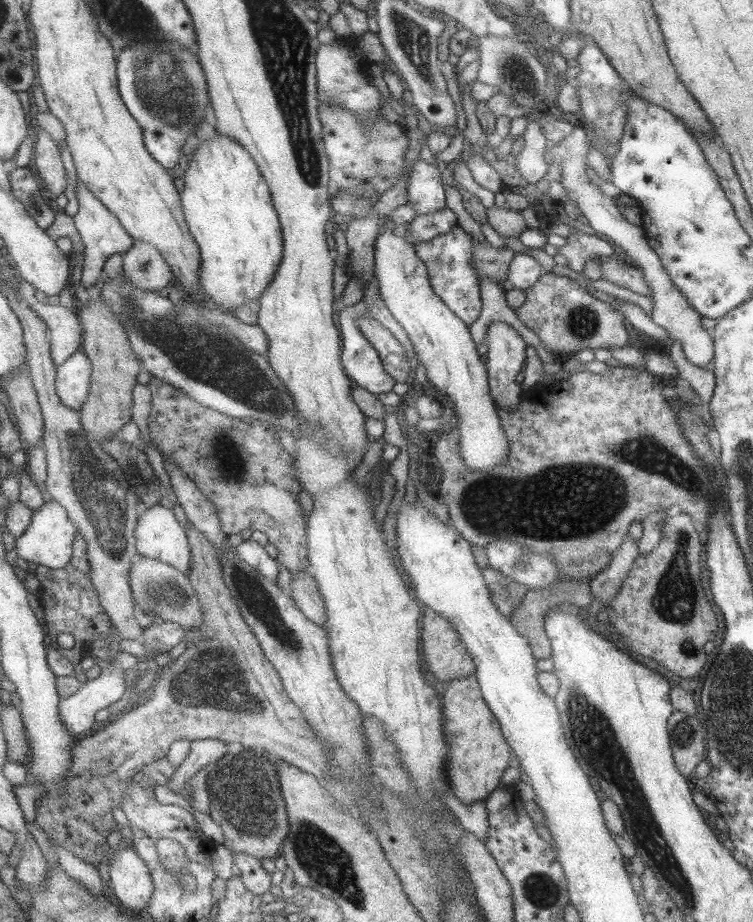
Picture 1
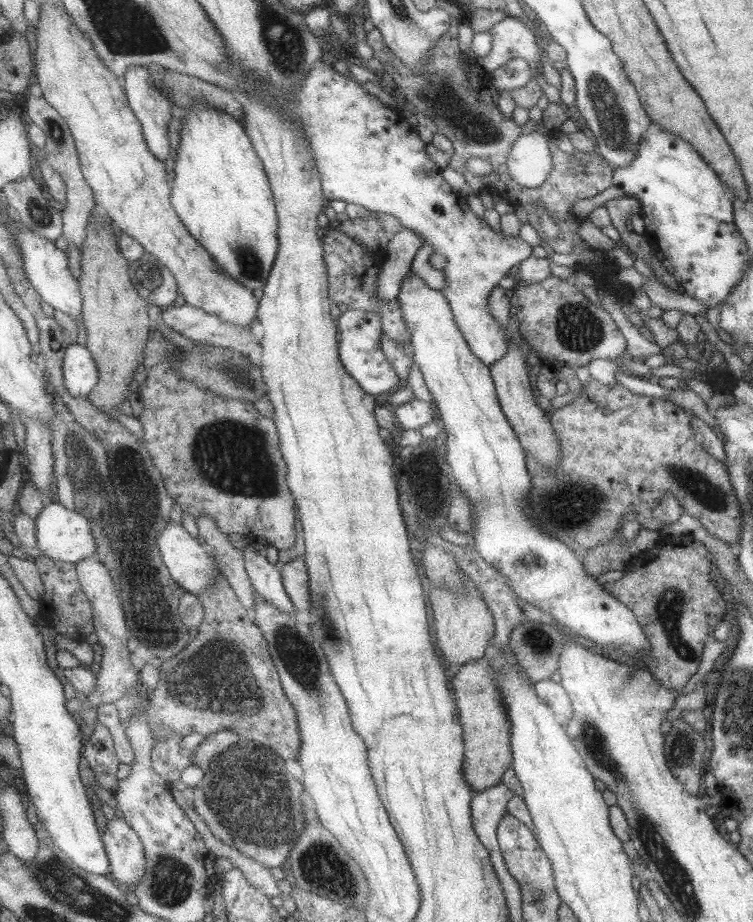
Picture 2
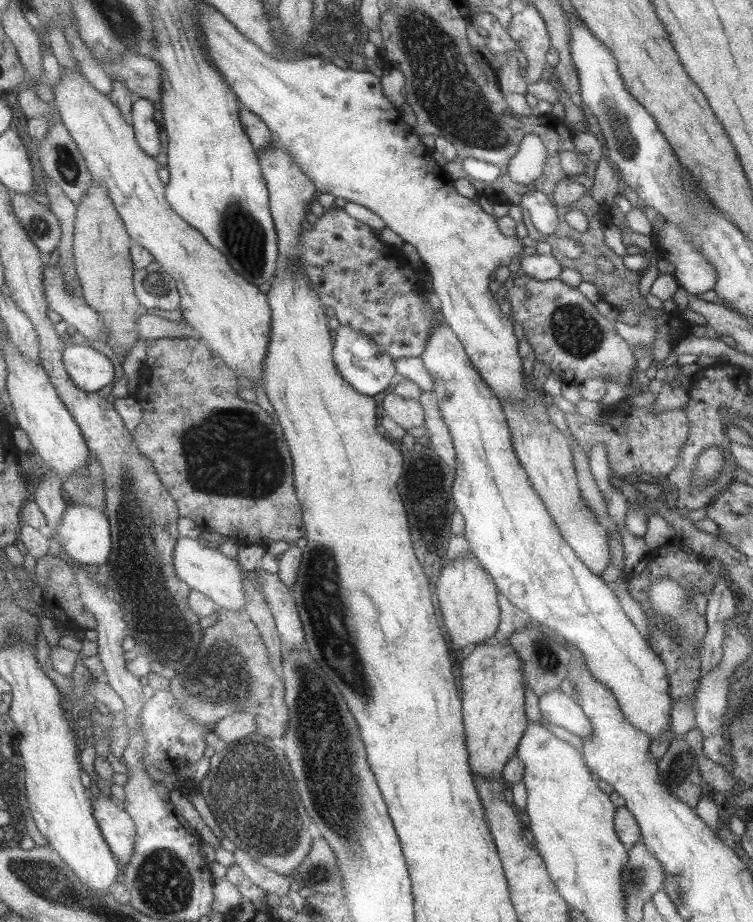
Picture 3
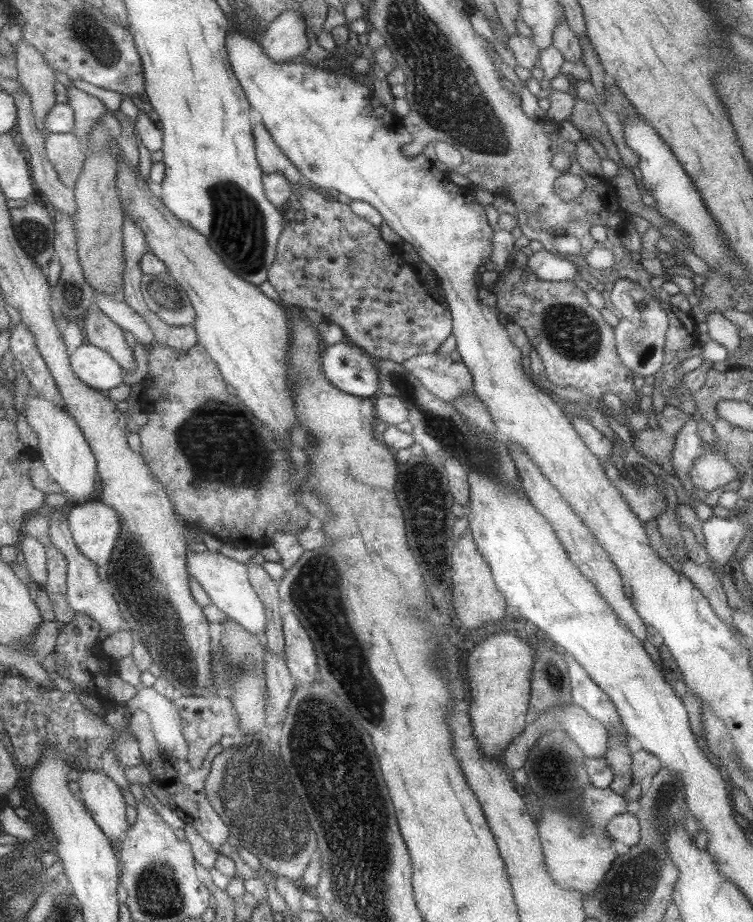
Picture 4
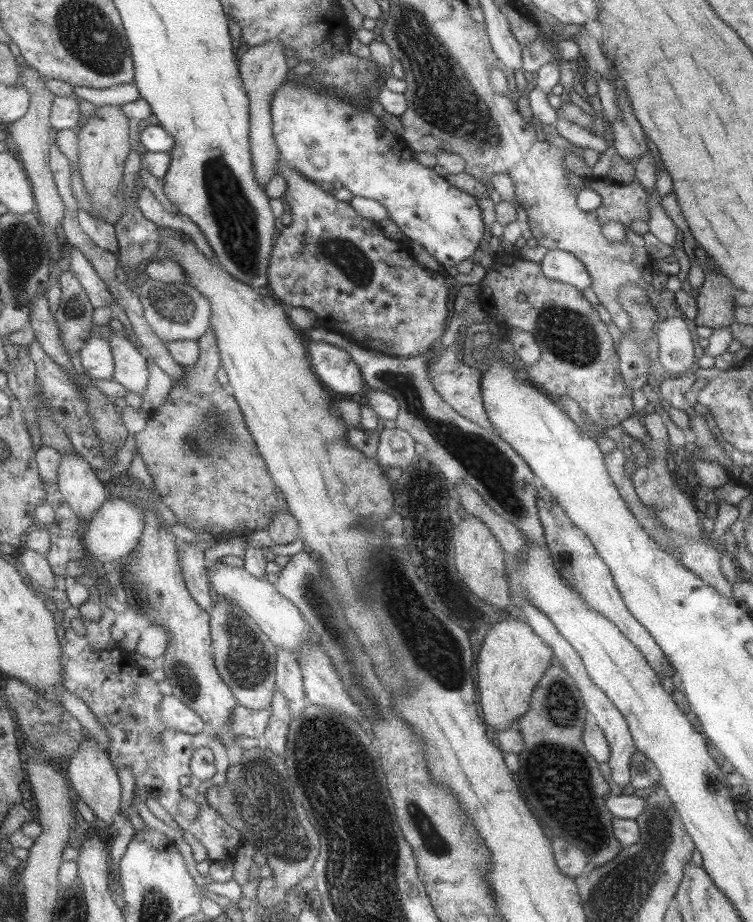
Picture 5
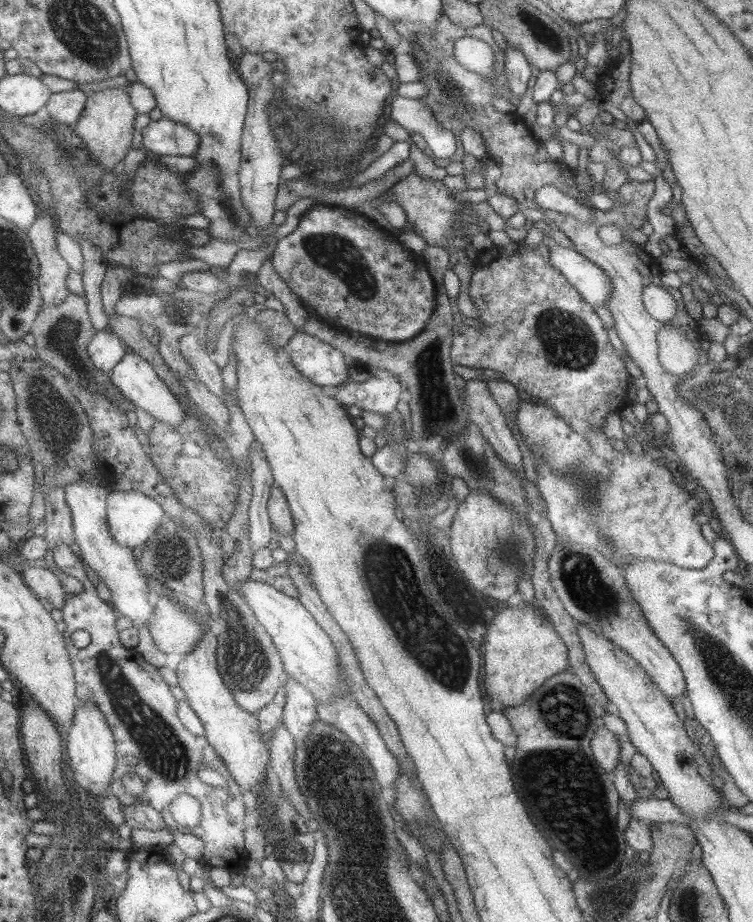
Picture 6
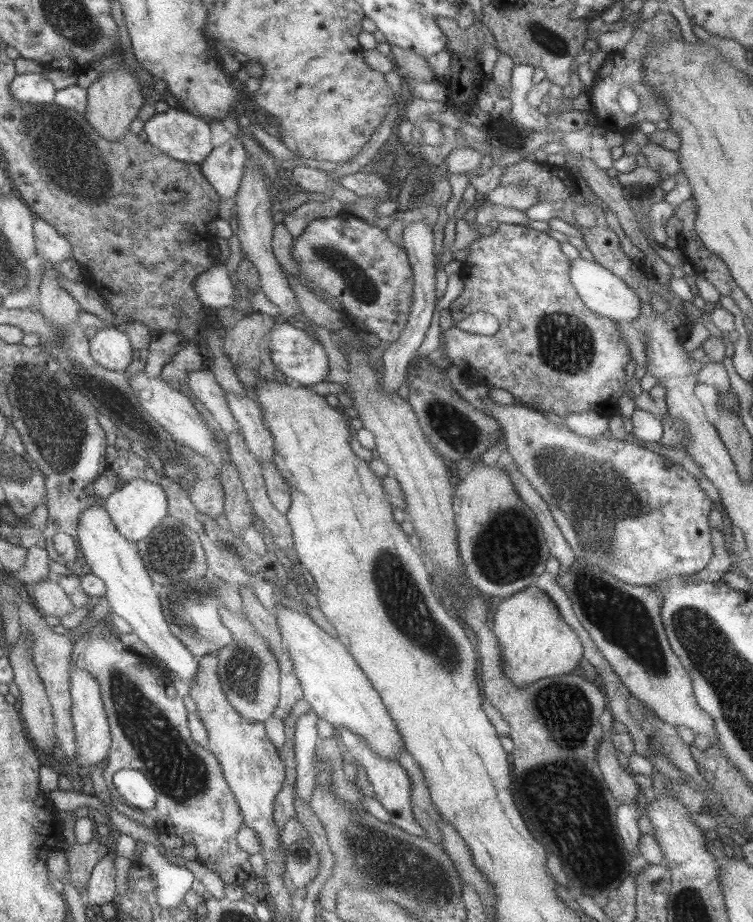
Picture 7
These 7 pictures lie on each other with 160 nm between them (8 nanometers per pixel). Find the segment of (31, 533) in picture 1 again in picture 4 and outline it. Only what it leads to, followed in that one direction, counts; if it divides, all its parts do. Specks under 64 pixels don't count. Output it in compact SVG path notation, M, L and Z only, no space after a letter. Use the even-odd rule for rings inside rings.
M99 499L89 500L72 508L68 521L81 552L100 567L107 564L121 532L118 513Z

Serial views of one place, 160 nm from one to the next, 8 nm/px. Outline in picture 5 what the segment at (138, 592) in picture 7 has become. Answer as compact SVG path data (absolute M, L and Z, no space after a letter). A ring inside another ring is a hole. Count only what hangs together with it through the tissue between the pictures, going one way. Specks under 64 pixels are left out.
M79 453L62 454L61 464L58 472L59 491L65 497L65 500L73 507L73 510L80 516L81 530L84 534L91 519L94 518L103 504L109 498L108 488L104 482L97 478L93 465Z

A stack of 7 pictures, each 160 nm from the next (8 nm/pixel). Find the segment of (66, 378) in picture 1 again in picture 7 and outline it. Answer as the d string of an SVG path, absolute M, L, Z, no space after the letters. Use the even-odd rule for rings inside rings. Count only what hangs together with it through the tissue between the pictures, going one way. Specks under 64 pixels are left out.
M101 328L90 340L91 355L107 370L123 372L131 362L132 348L126 334L113 328Z

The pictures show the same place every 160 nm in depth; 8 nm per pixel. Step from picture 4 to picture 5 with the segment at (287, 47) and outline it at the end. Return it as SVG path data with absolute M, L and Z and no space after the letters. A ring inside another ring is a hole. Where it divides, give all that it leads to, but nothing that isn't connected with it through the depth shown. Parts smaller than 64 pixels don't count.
M267 41L248 47L238 60L238 71L245 87L249 102L249 142L252 167L256 183L264 190L264 184L272 178L279 164L280 154L271 130L270 100L275 90L285 80L289 66L285 63L284 44L279 41Z

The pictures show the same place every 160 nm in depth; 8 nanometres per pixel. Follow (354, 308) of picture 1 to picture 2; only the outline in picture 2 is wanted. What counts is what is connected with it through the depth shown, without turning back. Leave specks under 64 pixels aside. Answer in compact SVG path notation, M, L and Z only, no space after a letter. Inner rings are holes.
M402 228L399 232L390 235L381 255L382 263L377 276L376 298L385 301L396 298L401 280L410 271L414 255L421 246L419 236L407 228ZM346 309L335 320L338 330L337 352L339 361L344 366L347 374L363 389L363 392L376 396L386 394L397 382L398 376L394 368L387 362L381 353L381 319L379 313Z

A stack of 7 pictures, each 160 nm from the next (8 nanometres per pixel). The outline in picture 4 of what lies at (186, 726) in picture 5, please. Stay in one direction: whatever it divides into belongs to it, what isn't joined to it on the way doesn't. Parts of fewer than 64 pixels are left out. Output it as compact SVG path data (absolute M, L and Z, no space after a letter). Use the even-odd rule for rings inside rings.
M152 686L145 687L125 702L126 713L131 714L137 709L148 714L151 724L160 727L160 731L155 733L154 739L161 749L165 749L169 755L173 755L173 759L186 759L187 744L181 735L185 723L179 719L172 700L158 694Z

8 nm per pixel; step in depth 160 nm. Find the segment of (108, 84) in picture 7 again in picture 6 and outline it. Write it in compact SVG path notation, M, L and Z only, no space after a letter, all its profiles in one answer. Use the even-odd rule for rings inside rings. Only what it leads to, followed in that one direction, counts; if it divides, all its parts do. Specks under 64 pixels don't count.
M108 87L88 97L85 112L75 125L75 131L86 141L87 148L90 148L90 155L107 173L114 170L116 164L126 155L127 148L132 146L135 111L127 92L123 92L121 88Z

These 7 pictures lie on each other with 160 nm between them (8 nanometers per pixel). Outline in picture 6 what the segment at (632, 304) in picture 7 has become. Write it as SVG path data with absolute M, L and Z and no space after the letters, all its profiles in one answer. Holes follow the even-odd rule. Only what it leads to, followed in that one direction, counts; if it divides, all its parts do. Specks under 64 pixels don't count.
M556 243L549 245L548 259L551 267L563 275L588 305L593 308L604 305L611 283L598 265L589 262L574 249L563 248Z

